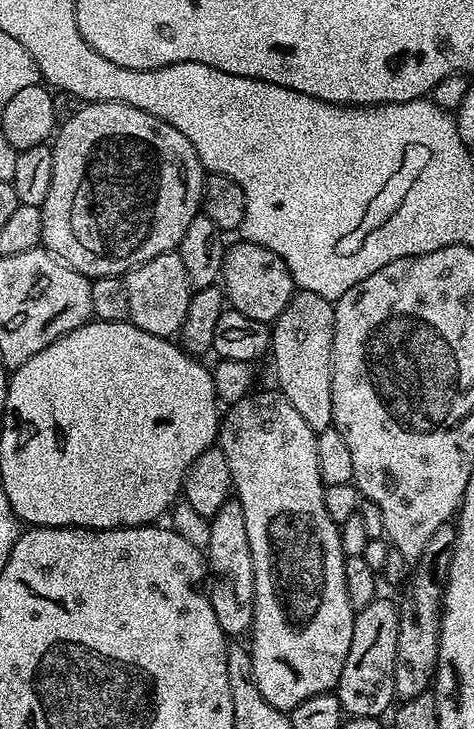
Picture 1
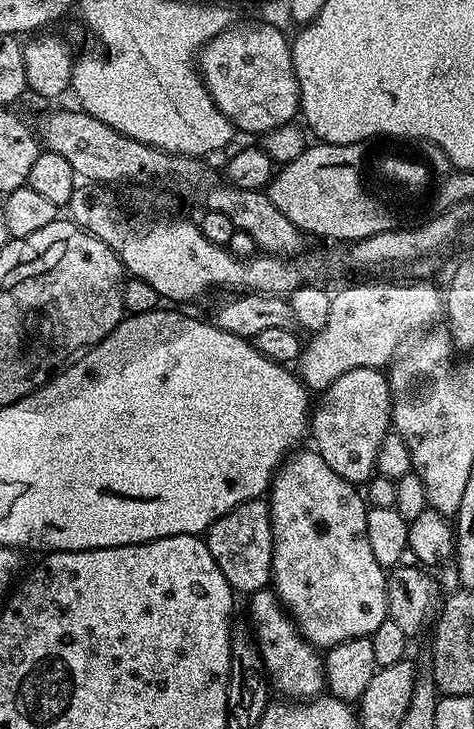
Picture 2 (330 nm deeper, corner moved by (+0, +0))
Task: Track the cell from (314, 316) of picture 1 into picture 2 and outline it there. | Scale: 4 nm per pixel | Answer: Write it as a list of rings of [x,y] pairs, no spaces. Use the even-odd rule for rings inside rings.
[[[359,368],[358,370],[346,370],[342,378],[338,378],[319,397],[320,405],[315,405],[310,416],[310,440],[314,443],[315,452],[320,455],[322,462],[338,474],[346,482],[357,486],[367,485],[376,472],[376,459],[378,458],[378,446],[382,446],[382,438],[392,428],[392,399],[390,398],[390,386],[387,375],[379,368]]]

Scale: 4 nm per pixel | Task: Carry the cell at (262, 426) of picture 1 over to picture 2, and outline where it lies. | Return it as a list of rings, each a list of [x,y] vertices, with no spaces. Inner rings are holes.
[[[296,450],[291,453],[287,463],[277,470],[276,477],[272,479],[272,486],[266,493],[272,519],[272,578],[270,584],[276,595],[279,596],[285,612],[292,617],[292,621],[300,629],[300,633],[311,644],[316,645],[317,649],[327,650],[347,640],[363,636],[371,637],[372,632],[378,630],[378,626],[382,626],[382,622],[388,619],[388,599],[386,598],[388,578],[385,568],[374,559],[374,554],[370,550],[370,538],[366,538],[366,514],[369,505],[366,503],[361,489],[355,484],[338,478],[338,474],[334,474],[334,470],[330,470],[330,466],[326,466],[326,462],[322,462],[322,458],[315,450],[304,451]]]

